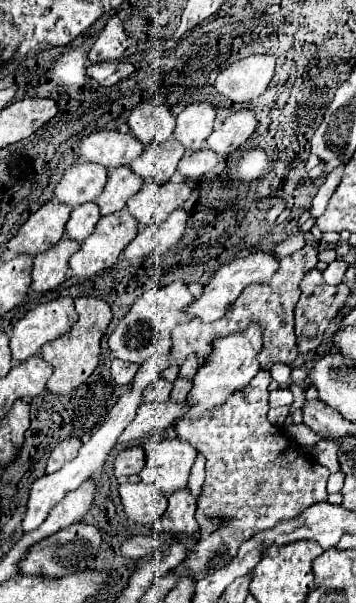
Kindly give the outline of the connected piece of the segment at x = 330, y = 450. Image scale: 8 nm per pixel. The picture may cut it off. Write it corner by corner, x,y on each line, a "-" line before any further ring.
320,441
314,445
314,457
320,465
324,465
326,469
330,469
332,473
340,471
340,463
338,463
338,445
332,441

